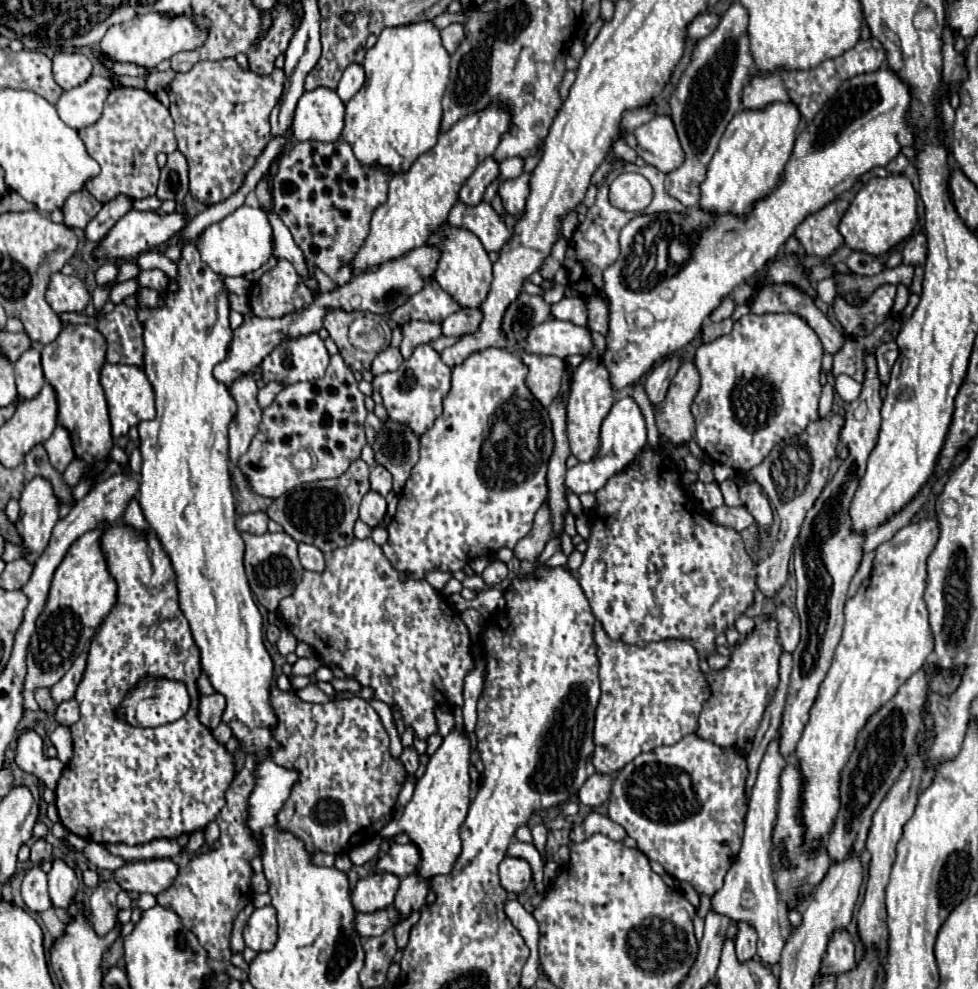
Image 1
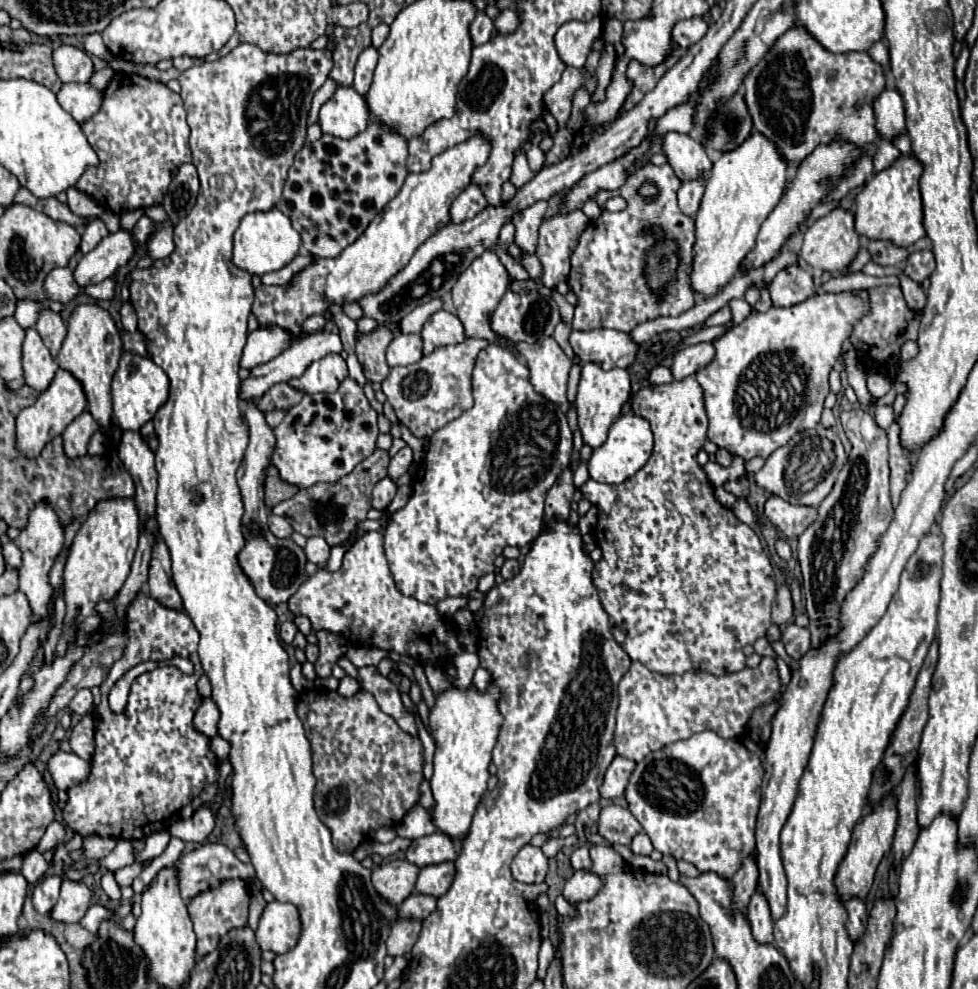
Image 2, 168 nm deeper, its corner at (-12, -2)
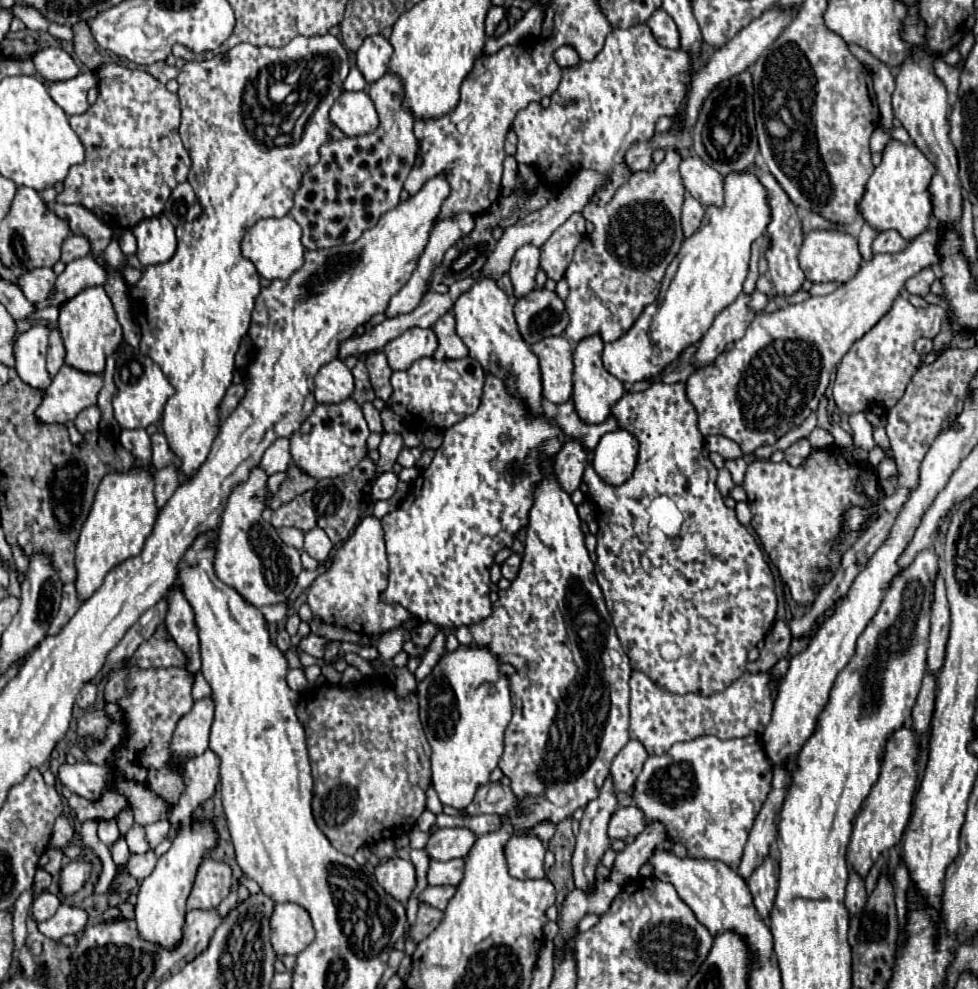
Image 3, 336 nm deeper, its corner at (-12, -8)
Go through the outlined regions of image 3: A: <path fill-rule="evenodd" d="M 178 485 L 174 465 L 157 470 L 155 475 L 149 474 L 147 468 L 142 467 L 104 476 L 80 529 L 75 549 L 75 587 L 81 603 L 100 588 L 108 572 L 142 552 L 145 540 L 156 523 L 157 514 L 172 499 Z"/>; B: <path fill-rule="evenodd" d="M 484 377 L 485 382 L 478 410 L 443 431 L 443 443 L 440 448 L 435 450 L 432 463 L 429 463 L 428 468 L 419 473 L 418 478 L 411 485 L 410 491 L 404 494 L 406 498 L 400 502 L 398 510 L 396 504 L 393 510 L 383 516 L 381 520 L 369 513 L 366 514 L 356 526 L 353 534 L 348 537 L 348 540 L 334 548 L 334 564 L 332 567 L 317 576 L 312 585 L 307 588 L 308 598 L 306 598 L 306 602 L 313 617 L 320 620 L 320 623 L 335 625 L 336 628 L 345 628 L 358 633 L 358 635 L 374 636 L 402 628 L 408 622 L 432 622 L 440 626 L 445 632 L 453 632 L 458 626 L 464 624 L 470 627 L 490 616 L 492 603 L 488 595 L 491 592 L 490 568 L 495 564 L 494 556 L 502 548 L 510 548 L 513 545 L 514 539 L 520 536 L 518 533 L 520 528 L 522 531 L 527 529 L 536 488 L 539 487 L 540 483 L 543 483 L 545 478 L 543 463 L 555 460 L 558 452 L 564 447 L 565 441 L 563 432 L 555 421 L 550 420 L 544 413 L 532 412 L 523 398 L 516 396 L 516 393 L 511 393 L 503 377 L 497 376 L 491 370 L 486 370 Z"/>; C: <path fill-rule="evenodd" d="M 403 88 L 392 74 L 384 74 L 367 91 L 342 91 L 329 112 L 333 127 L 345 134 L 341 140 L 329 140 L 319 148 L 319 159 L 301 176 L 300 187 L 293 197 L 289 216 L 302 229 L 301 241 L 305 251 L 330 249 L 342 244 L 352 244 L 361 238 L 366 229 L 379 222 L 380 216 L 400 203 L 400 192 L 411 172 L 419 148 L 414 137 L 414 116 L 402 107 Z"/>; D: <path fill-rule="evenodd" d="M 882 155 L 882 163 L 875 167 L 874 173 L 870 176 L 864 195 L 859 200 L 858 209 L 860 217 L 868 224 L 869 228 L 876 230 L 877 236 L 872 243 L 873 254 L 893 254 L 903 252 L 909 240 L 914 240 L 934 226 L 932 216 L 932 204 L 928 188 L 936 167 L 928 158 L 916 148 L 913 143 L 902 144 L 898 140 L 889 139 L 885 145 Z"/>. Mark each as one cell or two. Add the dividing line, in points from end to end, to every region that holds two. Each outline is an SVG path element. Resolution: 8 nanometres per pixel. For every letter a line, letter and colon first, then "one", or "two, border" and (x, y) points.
A: two, border (153, 475), (153, 495), (155, 506), (159, 510)
B: two, border (381, 520), (388, 572), (387, 585), (380, 596), (385, 601), (406, 607), (419, 622)
C: two, border (367, 91), (377, 114), (377, 126), (362, 135), (345, 137)
D: two, border (877, 233), (894, 230), (907, 242)

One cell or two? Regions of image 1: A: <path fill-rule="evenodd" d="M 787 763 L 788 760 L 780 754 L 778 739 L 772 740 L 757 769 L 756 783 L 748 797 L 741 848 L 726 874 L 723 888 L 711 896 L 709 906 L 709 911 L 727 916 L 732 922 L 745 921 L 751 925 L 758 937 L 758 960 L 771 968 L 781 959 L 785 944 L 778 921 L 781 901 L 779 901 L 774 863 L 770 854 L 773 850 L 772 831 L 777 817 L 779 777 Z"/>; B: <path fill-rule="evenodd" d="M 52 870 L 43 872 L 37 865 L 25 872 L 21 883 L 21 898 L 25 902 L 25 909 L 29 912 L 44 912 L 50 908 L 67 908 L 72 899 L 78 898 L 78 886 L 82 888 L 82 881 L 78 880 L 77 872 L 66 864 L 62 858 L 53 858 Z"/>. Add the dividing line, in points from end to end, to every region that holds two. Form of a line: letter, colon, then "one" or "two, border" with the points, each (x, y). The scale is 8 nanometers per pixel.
A: one
B: two, border (47, 874), (48, 893), (53, 906)

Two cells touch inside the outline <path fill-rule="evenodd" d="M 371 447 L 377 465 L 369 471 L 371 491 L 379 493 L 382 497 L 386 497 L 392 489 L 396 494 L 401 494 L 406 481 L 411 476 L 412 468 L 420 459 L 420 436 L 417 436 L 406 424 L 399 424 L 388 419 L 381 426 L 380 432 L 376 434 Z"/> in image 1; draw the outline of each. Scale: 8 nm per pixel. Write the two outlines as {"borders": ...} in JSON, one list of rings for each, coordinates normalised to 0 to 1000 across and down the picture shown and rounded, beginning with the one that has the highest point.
{"borders":[[[[397,424],[379,450],[384,470],[392,470],[402,483],[405,499],[410,499],[429,464],[429,441],[415,431]]],[[[392,470],[378,473],[377,488],[379,496],[388,498],[391,503],[395,503],[403,494],[402,483],[397,474],[393,473]]]]}

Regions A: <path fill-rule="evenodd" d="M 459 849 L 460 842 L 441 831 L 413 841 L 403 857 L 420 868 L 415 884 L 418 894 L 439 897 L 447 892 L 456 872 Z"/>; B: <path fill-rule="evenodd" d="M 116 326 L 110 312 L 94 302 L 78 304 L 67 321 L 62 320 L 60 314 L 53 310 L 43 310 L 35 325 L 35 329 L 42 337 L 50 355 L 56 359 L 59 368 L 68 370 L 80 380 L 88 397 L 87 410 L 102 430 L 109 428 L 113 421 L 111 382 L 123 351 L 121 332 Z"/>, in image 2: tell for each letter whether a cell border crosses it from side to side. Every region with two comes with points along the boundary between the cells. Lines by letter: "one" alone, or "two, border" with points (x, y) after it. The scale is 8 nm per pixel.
A: two, border (454, 861), (429, 863), (420, 868)
B: two, border (65, 321), (66, 332), (56, 359)

